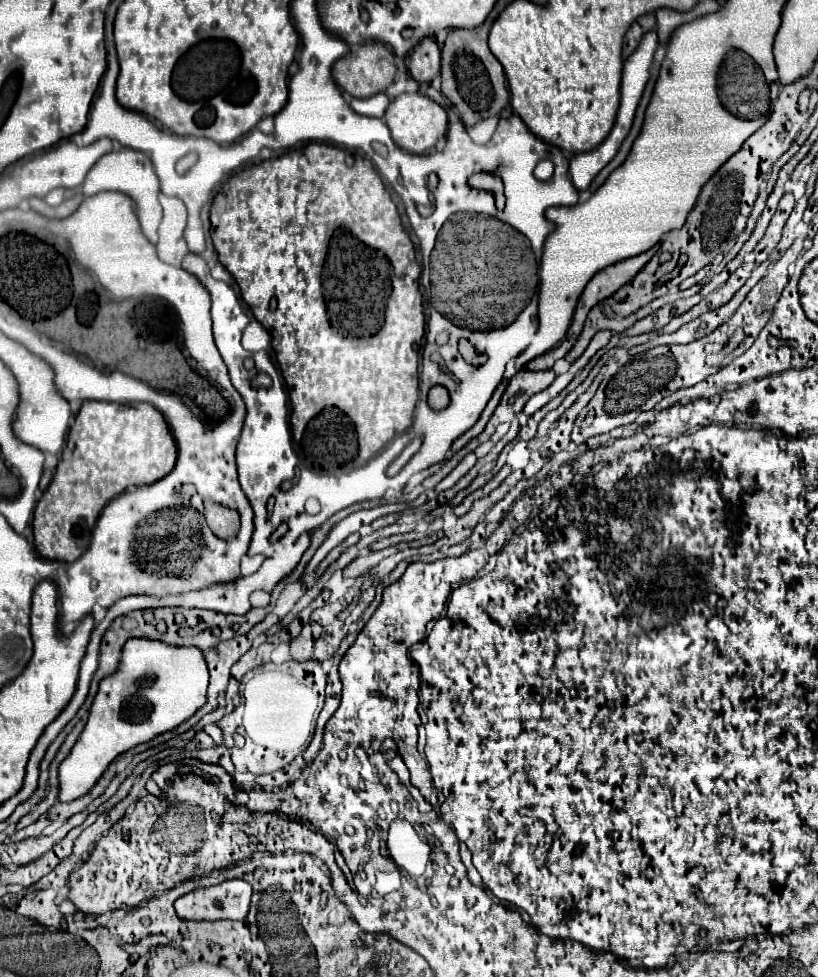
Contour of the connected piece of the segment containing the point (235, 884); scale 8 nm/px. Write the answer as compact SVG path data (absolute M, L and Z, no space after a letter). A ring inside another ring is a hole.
M243 879L195 889L175 901L175 911L185 921L243 921L251 905L251 885Z

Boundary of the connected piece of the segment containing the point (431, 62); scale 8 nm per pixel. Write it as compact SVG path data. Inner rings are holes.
M423 39L411 53L409 53L409 63L407 63L409 75L417 83L431 83L441 69L441 57L439 57L439 47L433 39Z

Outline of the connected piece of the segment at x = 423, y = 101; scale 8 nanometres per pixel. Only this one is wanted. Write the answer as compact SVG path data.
M403 93L399 95L385 113L385 123L391 131L393 141L407 153L423 155L435 147L435 143L447 133L447 113L435 101L419 93Z

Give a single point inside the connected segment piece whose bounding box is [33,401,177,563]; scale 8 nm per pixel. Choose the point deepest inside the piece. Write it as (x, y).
(110, 447)

